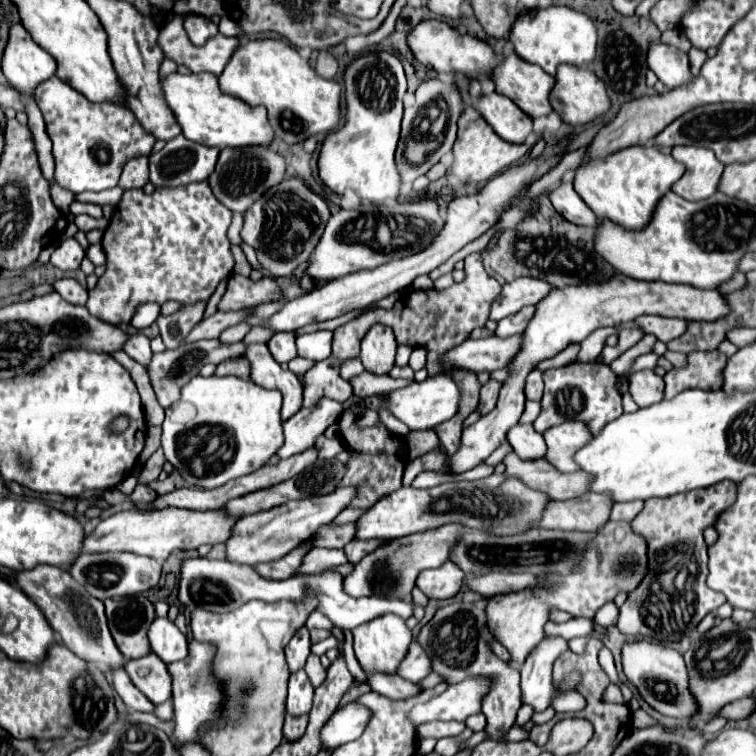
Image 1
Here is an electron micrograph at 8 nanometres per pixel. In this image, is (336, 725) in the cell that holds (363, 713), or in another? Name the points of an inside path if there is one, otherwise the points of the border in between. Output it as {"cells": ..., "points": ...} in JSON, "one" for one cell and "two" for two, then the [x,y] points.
{"cells":"one","points":[[349,721]]}

